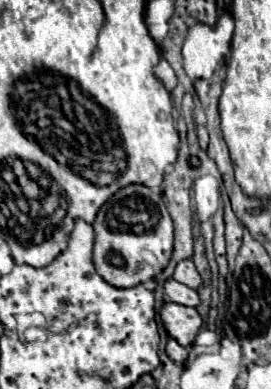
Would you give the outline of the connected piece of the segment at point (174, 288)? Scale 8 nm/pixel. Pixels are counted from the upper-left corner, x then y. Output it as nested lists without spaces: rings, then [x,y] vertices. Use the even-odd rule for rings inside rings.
[[[168,280],[164,284],[164,294],[170,302],[176,302],[176,304],[182,304],[182,306],[190,306],[190,308],[196,308],[200,304],[200,298],[198,298],[198,292],[176,282],[176,280]]]

